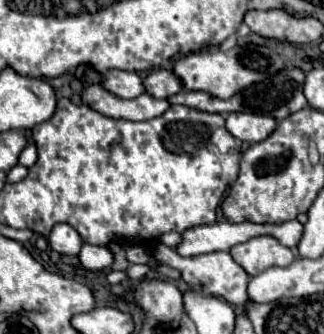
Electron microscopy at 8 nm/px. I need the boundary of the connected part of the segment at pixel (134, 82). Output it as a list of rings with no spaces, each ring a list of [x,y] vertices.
[[[126,70],[104,72],[100,84],[118,98],[136,98],[144,92],[142,78],[136,72],[126,72]]]

